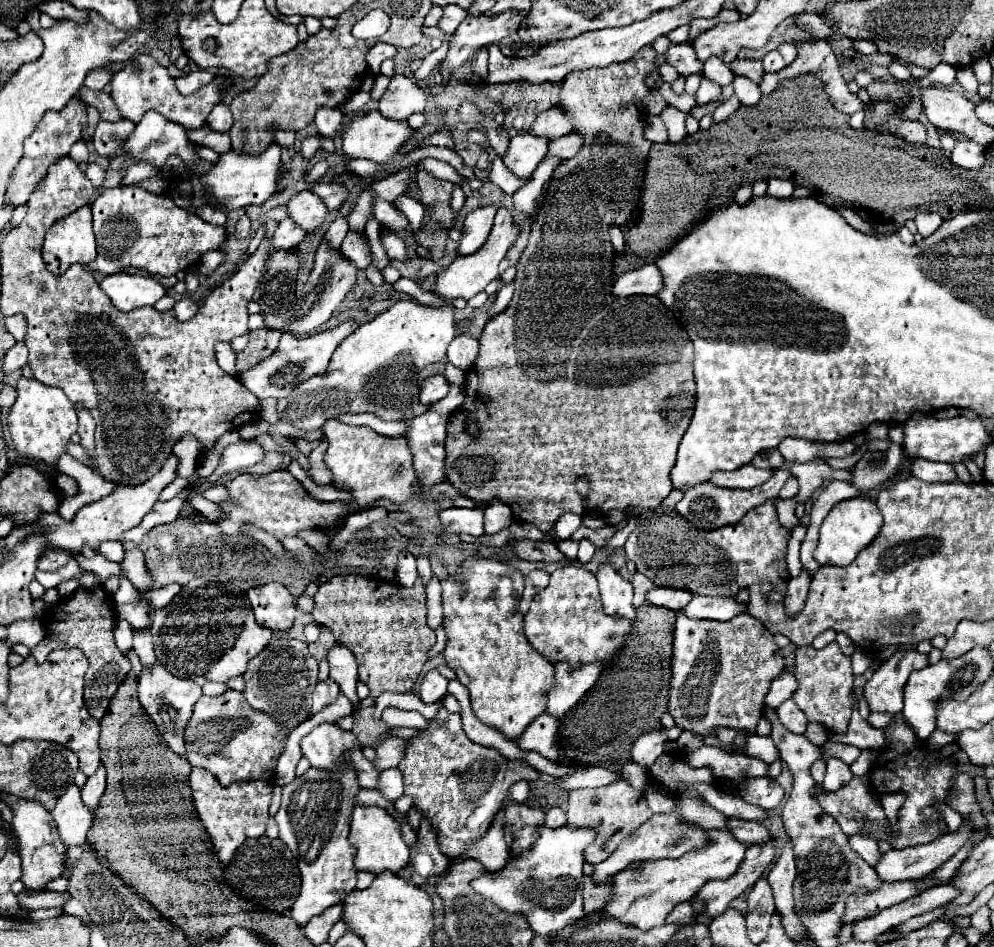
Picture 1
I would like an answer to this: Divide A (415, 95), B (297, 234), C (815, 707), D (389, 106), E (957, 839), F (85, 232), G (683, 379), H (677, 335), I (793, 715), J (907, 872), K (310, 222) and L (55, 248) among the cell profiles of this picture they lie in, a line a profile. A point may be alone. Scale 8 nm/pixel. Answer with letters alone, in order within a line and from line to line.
A D
B
C
E J
F L
G H
I
K

